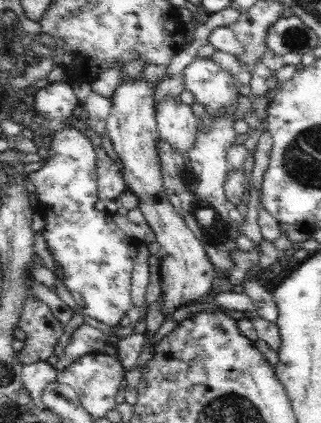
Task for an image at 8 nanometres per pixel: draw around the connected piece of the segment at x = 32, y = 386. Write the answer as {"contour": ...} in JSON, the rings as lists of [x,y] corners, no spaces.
{"contour":[[[38,360],[28,365],[23,365],[22,383],[31,396],[31,401],[38,405],[42,403],[43,389],[52,382],[56,382],[58,370],[48,360]]]}

